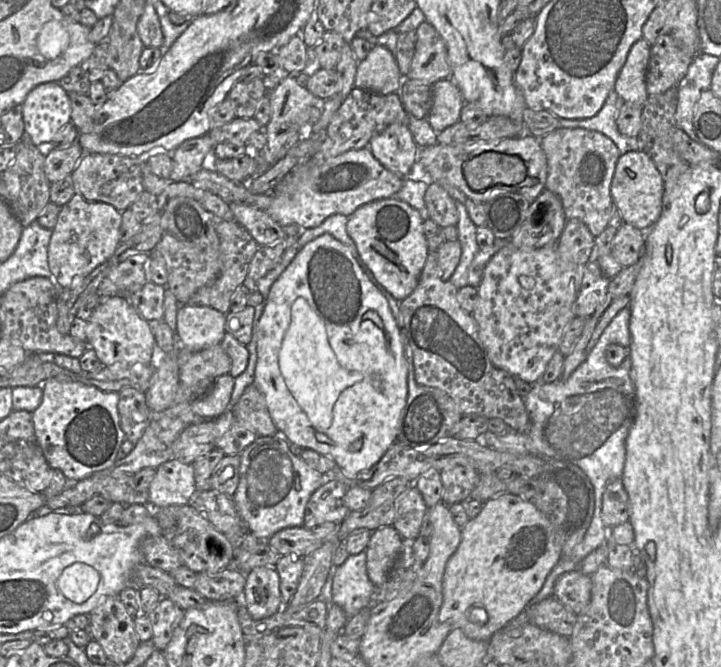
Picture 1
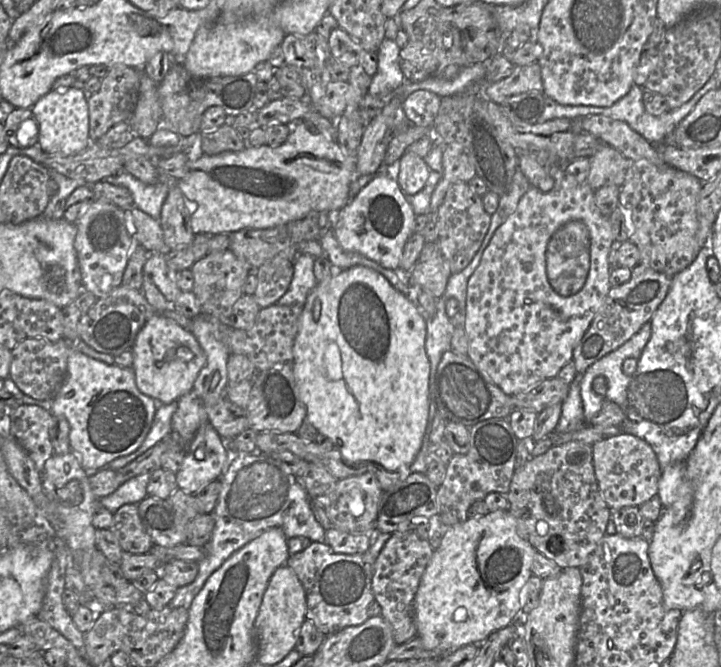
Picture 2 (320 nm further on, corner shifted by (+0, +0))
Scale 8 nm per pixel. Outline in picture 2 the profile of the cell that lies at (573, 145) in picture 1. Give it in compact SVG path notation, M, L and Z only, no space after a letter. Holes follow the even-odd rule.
M603 144L591 157L586 182L596 191L606 185L621 187L632 162L610 145Z

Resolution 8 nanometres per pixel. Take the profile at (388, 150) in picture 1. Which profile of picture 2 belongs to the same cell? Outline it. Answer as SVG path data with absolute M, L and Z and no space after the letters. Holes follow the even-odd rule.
M404 153L395 166L395 178L407 196L421 191L428 180L430 168L413 153Z

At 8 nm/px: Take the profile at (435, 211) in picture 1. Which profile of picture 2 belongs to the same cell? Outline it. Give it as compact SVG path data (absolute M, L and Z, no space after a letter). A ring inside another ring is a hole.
M457 182L448 188L442 204L431 213L430 220L436 225L436 243L449 265L451 274L461 272L470 264L482 245L491 217L484 209L482 197L477 195L468 183Z

